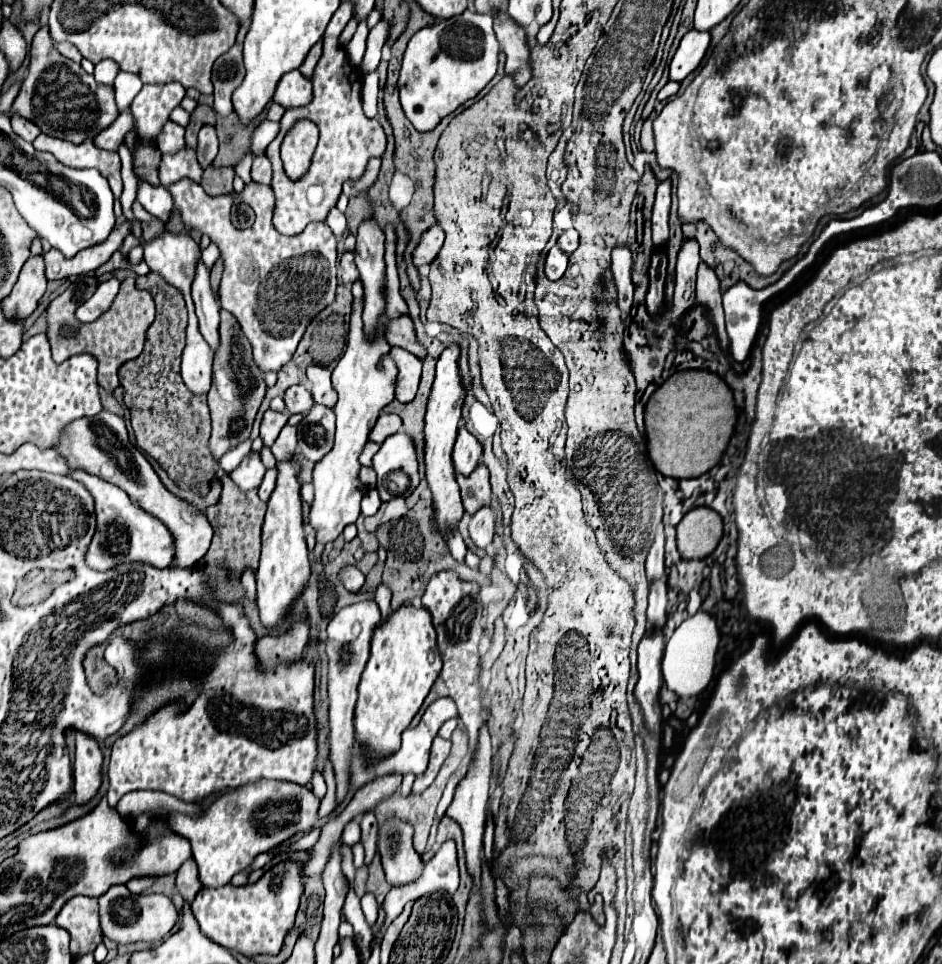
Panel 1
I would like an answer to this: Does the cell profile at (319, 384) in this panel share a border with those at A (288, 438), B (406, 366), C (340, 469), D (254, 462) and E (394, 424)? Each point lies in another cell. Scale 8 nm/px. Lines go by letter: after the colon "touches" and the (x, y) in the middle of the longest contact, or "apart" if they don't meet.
A: apart
B: apart
C: touches (333, 388)
D: apart
E: apart

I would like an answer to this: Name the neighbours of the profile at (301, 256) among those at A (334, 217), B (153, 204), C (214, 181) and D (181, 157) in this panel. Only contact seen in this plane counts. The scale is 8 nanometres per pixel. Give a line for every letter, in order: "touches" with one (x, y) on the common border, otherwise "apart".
A: touches (331, 230)
B: touches (172, 198)
C: touches (213, 195)
D: touches (182, 180)

